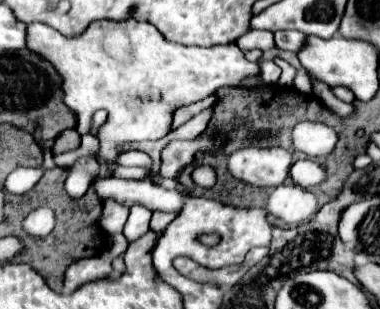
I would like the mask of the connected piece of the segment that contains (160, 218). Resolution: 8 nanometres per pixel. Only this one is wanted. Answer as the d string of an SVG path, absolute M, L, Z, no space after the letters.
M155 211L150 220L150 229L156 233L161 233L177 216L178 214L175 213Z

